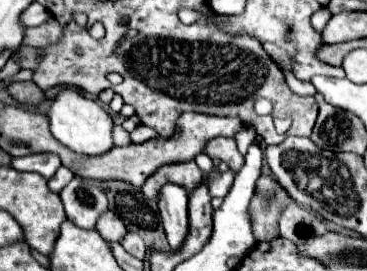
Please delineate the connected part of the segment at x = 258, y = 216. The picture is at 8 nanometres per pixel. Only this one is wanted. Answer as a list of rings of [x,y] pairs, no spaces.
[[[259,175],[253,199],[249,203],[249,217],[253,235],[257,241],[277,239],[277,217],[281,217],[281,209],[289,207],[293,197],[269,175]]]

